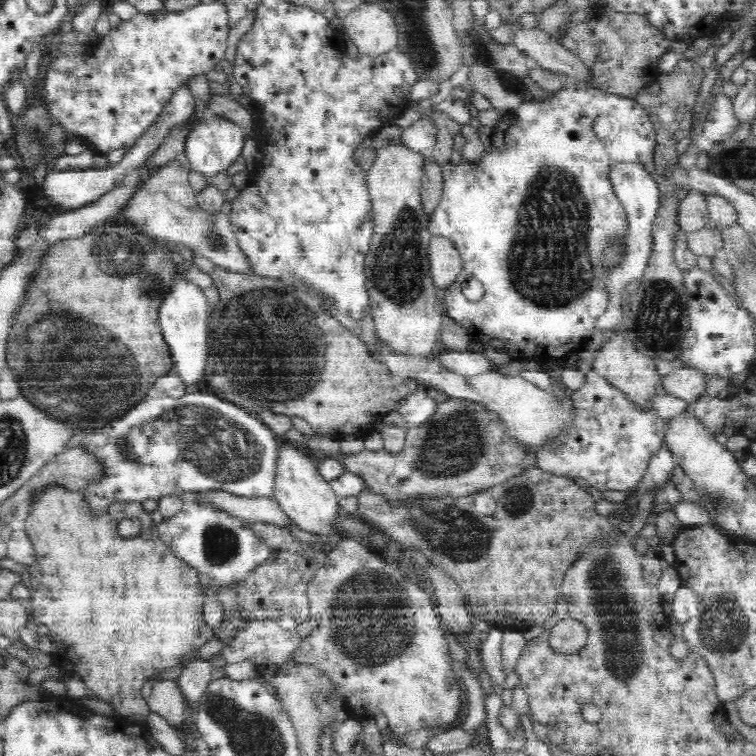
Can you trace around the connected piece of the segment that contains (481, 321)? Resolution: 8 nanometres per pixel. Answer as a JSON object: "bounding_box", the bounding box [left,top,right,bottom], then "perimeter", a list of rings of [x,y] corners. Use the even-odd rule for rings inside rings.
{"bounding_box":[429,82,656,367],"perimeter":[[[578,82],[575,88],[562,88],[556,93],[548,93],[548,97],[542,99],[529,99],[523,101],[516,109],[504,112],[501,120],[493,127],[490,134],[492,142],[490,150],[486,150],[477,162],[464,160],[456,166],[448,163],[443,167],[443,188],[440,200],[436,208],[429,214],[429,229],[436,236],[446,236],[460,249],[464,257],[464,270],[450,286],[444,289],[442,294],[447,304],[447,315],[466,328],[470,336],[484,345],[504,354],[508,354],[514,361],[523,361],[527,364],[538,363],[542,367],[555,365],[563,356],[570,356],[581,348],[588,337],[596,330],[594,322],[607,310],[608,295],[604,287],[608,281],[608,273],[602,269],[600,263],[600,248],[606,244],[610,234],[620,232],[627,224],[626,214],[621,202],[618,200],[613,184],[608,177],[609,165],[614,160],[628,160],[628,162],[640,163],[644,166],[650,164],[655,153],[656,133],[651,120],[645,111],[628,97],[619,97],[616,94],[606,93],[598,87],[588,86]],[[598,116],[606,116],[610,121],[609,136],[598,136],[594,132],[594,120]],[[470,278],[483,284],[485,294],[480,300],[470,301],[462,293],[462,284]]]}

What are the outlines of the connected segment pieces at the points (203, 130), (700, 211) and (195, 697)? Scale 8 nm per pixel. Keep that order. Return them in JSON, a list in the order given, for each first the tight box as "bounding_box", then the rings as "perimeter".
[{"bounding_box":[185,114,246,177],"perimeter":[[[209,114],[198,123],[188,135],[185,155],[189,158],[193,171],[200,172],[205,177],[226,171],[241,157],[245,142],[246,131],[237,122],[232,122],[218,114]]]},{"bounding_box":[676,192,708,232],"perimeter":[[[691,192],[676,206],[676,223],[684,232],[699,231],[708,220],[706,199],[703,193]]]},{"bounding_box":[178,656,213,702],"perimeter":[[[199,656],[183,667],[178,684],[191,702],[198,702],[202,692],[206,690],[206,684],[212,678],[213,669],[210,661]]]}]

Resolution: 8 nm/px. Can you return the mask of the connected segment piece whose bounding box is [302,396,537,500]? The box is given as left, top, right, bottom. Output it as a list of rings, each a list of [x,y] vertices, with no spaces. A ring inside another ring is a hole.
[[[448,396],[444,402],[436,403],[436,410],[432,416],[416,426],[406,428],[405,449],[392,454],[386,449],[378,451],[363,450],[352,454],[345,452],[330,452],[326,454],[320,448],[302,448],[312,460],[332,459],[342,465],[342,470],[355,474],[362,479],[365,486],[370,486],[376,492],[381,492],[391,500],[400,500],[408,496],[464,496],[480,488],[488,488],[503,483],[508,478],[522,474],[528,466],[537,464],[536,453],[530,442],[521,442],[513,438],[503,418],[495,411],[490,410],[483,402],[475,402],[467,398]]]

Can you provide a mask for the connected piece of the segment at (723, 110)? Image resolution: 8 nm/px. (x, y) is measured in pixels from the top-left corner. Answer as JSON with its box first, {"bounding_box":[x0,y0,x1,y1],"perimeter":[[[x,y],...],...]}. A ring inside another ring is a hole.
{"bounding_box":[703,93,740,144],"perimeter":[[[720,93],[710,107],[703,125],[704,135],[715,144],[732,139],[740,130],[740,118],[736,116],[733,102]]]}

